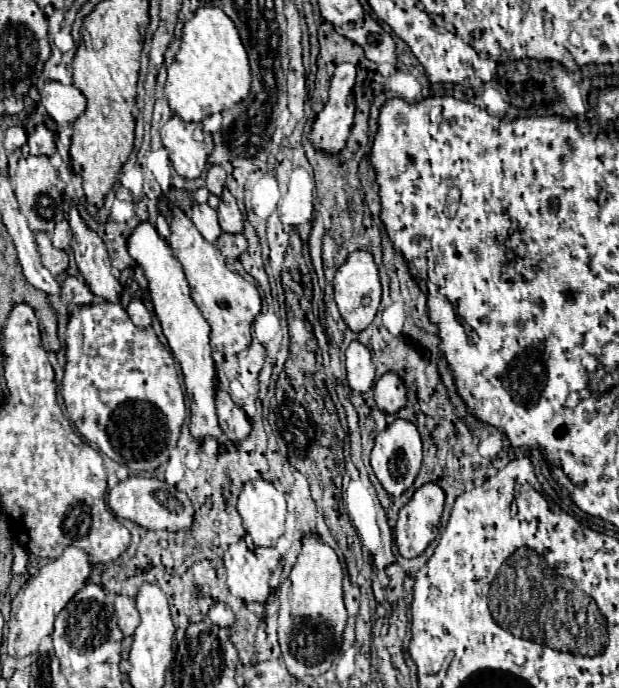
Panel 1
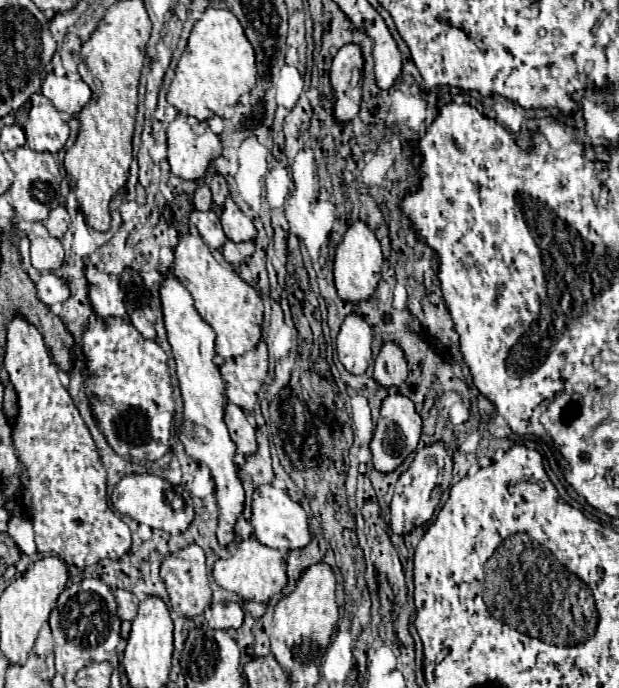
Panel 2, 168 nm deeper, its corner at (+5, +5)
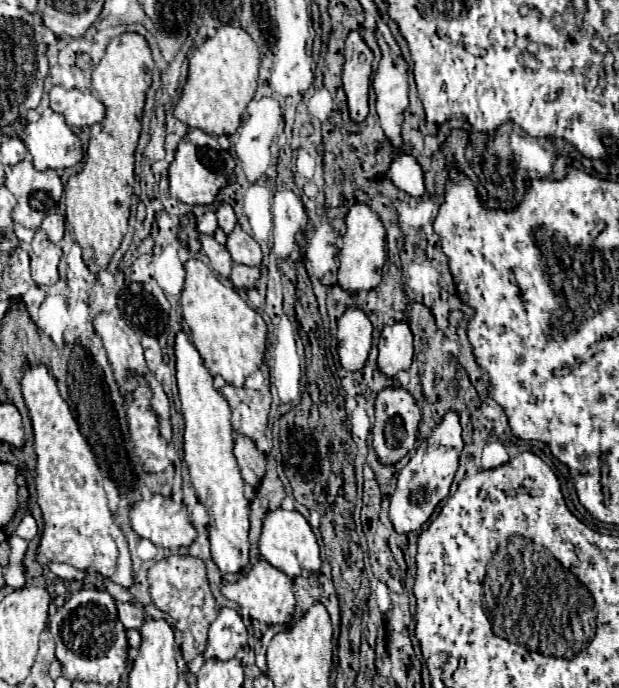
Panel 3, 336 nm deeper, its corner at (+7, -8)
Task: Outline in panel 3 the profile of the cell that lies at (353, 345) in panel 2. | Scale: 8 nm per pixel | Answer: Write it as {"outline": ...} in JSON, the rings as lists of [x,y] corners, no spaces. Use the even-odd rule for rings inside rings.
{"outline":[[[356,306],[346,308],[338,320],[338,354],[346,370],[360,370],[372,348],[372,322]]]}

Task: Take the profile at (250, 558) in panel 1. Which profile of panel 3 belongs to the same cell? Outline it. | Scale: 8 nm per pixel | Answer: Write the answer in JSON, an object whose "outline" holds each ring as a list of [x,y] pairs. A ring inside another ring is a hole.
{"outline":[[[260,558],[258,564],[254,564],[250,570],[246,570],[238,582],[226,584],[222,588],[222,594],[226,598],[238,602],[242,608],[246,608],[254,620],[266,622],[266,624],[280,624],[280,626],[288,624],[292,620],[294,606],[296,606],[292,578],[288,578],[282,570],[268,564],[264,558]]]}

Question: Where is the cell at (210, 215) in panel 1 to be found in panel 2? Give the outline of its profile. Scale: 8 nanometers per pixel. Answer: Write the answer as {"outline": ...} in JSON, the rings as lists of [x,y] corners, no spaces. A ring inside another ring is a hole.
{"outline":[[[194,209],[190,213],[190,223],[196,225],[198,233],[202,235],[202,239],[206,241],[208,247],[220,249],[222,243],[226,241],[226,235],[222,231],[220,219],[218,219],[218,215],[214,211],[198,211],[198,209]]]}

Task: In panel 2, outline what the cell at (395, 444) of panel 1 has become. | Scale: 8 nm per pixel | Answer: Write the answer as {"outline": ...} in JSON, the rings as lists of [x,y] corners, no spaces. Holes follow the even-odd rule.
{"outline":[[[392,393],[384,399],[382,403],[382,409],[380,409],[380,419],[374,427],[374,433],[372,433],[372,441],[370,441],[370,451],[372,451],[372,463],[374,463],[374,469],[378,473],[392,473],[396,471],[402,461],[416,449],[418,445],[418,439],[420,439],[420,429],[422,429],[422,419],[420,415],[416,413],[414,409],[414,403],[400,395],[400,393]]]}

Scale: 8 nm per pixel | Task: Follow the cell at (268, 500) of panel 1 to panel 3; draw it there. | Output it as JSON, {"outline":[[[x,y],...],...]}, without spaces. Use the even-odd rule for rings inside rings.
{"outline":[[[274,510],[268,512],[264,518],[262,526],[262,536],[260,536],[260,554],[278,570],[282,570],[290,578],[298,576],[312,576],[314,572],[320,570],[320,548],[316,542],[316,536],[306,522],[306,518],[300,512],[288,512],[288,510]]]}

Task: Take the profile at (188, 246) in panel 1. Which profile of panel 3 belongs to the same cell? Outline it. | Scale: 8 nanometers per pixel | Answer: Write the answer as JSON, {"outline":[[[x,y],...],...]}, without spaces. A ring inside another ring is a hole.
{"outline":[[[188,260],[184,268],[186,284],[182,290],[182,316],[192,332],[194,346],[210,374],[222,376],[232,386],[244,386],[246,378],[264,362],[266,324],[262,316],[252,310],[234,288],[224,286],[202,260]]]}

